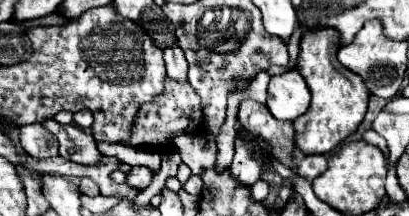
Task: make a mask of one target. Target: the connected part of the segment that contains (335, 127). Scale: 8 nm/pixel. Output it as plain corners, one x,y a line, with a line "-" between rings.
317,29
303,35
297,71
307,81
311,91
311,107
305,115
293,121
295,127
295,147
305,155
323,155
333,151
343,139
353,135
367,113
369,91
365,89
361,77
345,69
337,61
339,33
335,29

